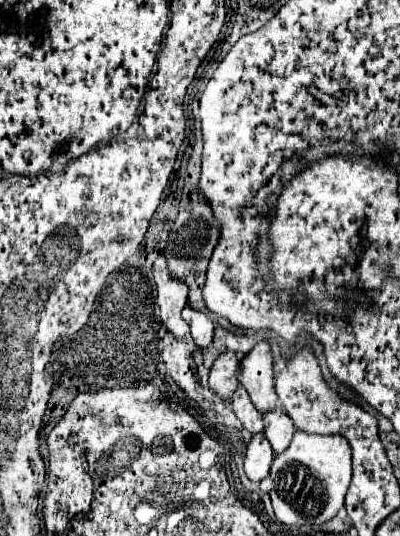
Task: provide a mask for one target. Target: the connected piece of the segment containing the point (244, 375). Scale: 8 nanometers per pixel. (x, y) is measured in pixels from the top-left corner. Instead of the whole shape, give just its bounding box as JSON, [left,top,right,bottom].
[239,342,277,414]

